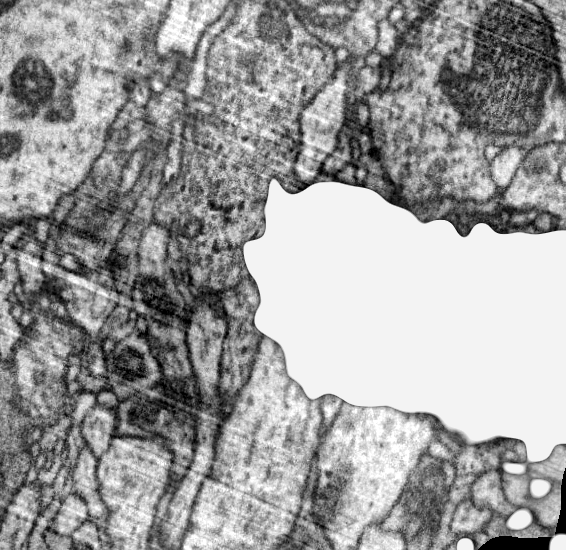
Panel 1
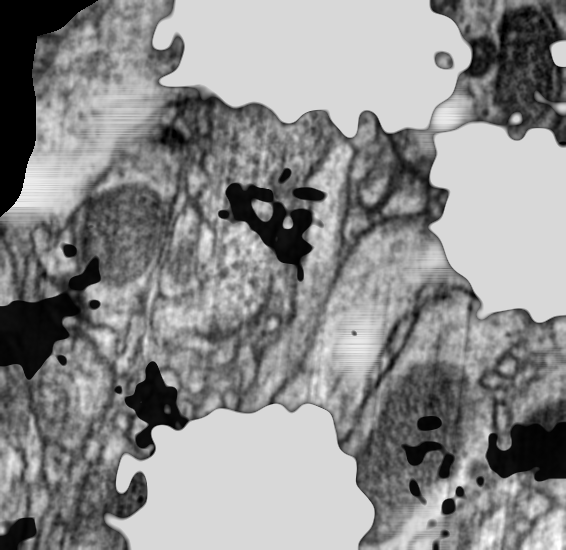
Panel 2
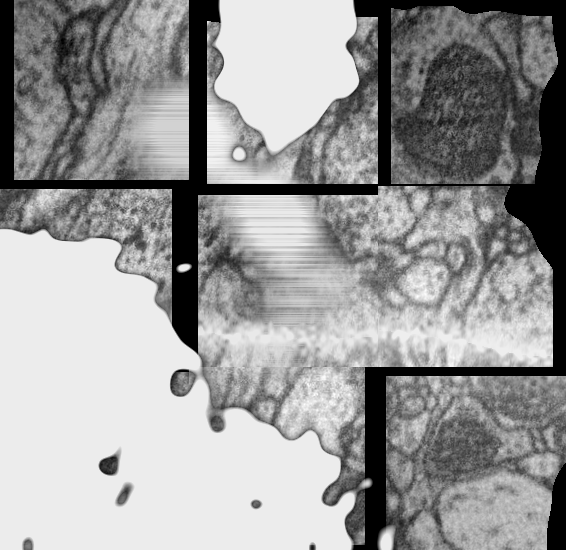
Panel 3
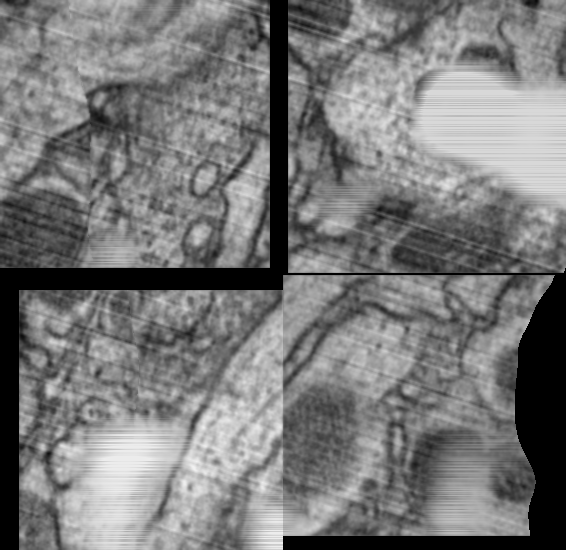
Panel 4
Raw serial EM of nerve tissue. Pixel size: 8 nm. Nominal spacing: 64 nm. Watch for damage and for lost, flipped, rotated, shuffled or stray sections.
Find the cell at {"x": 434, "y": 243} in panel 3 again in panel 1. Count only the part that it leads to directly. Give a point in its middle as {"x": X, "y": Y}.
{"x": 518, "y": 218}

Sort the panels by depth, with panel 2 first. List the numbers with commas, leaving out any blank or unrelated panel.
2, 4, 1, 3

